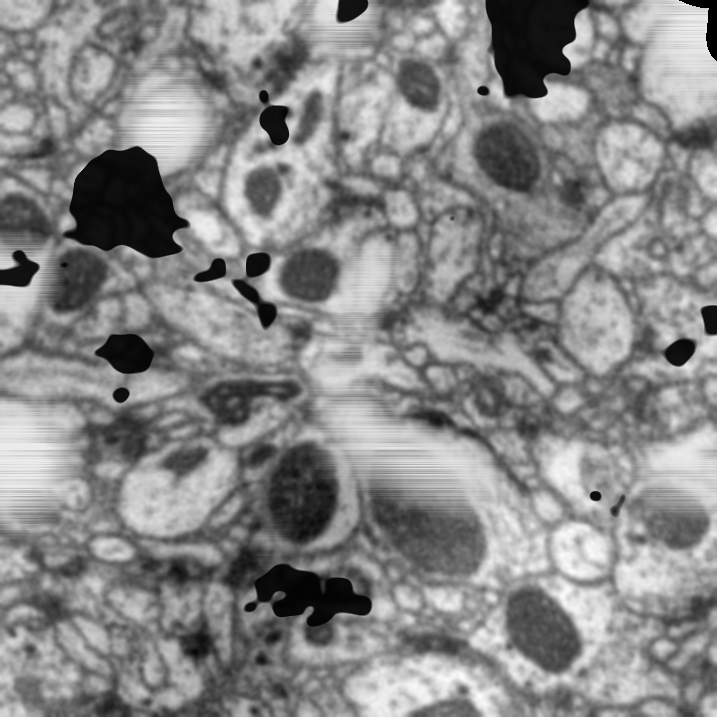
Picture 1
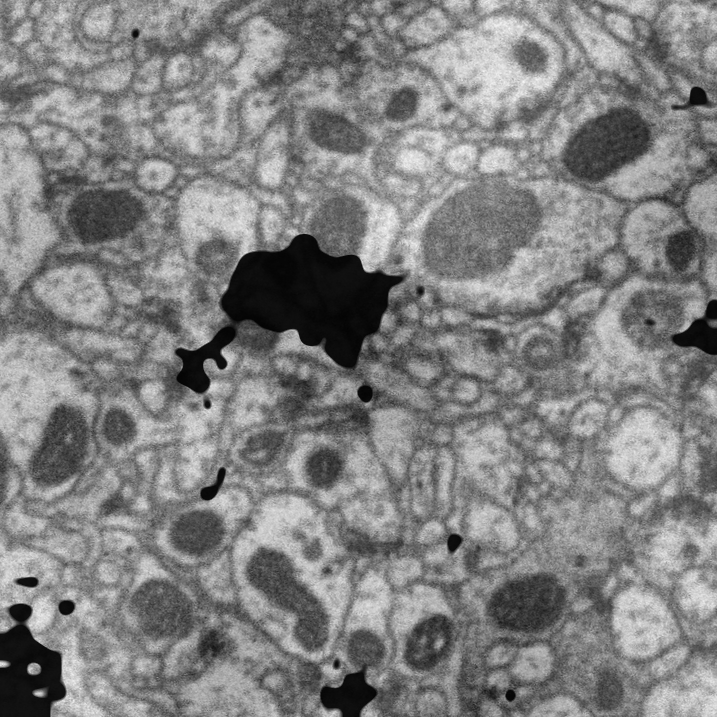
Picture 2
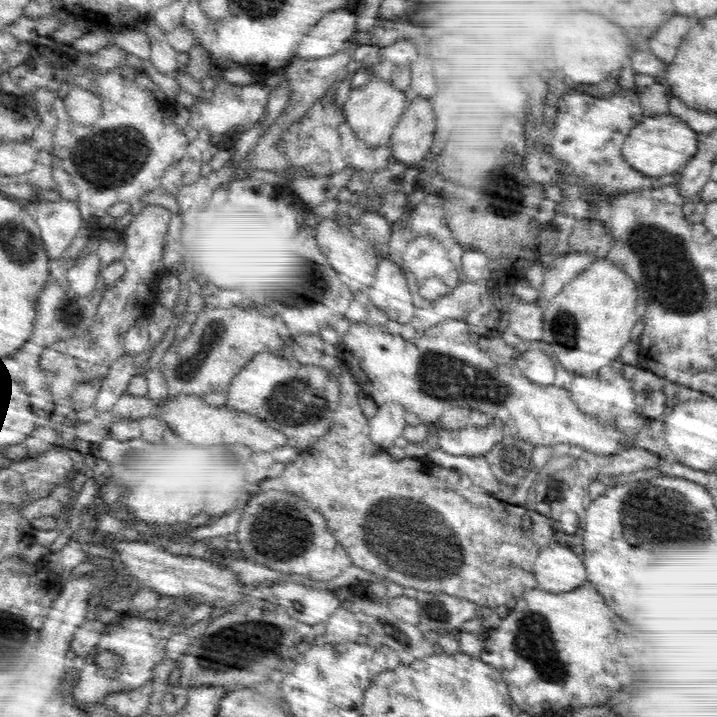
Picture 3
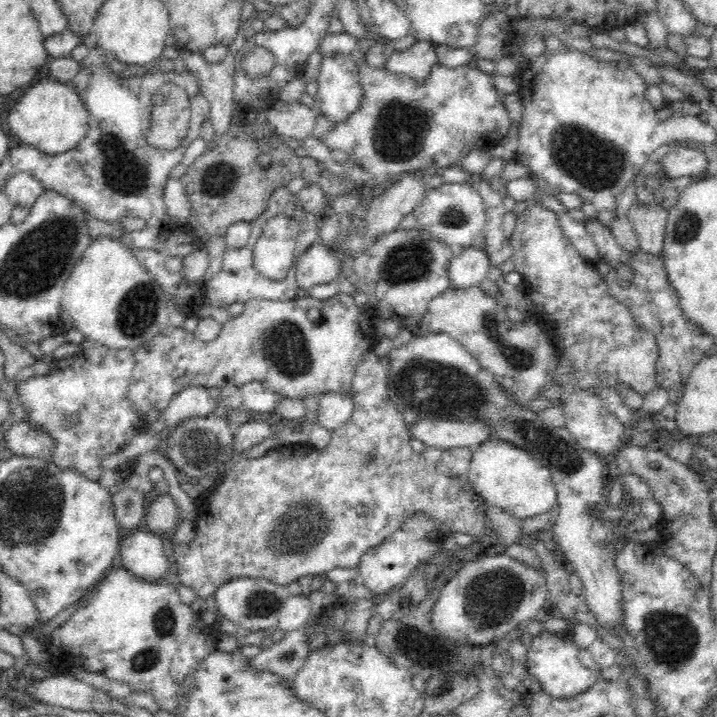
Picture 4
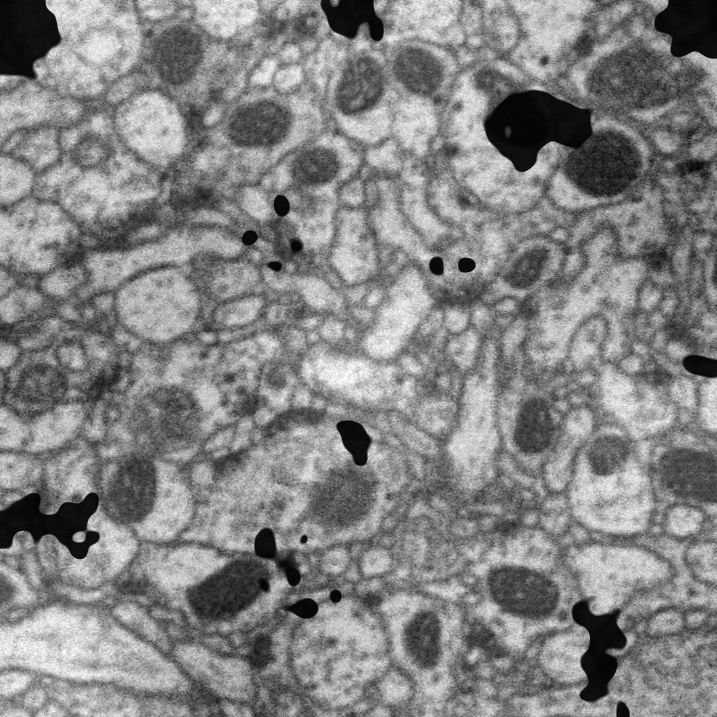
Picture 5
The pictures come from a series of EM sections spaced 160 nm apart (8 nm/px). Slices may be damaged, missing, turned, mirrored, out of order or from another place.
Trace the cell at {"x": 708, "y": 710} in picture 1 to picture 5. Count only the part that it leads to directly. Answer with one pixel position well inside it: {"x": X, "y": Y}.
{"x": 9, "y": 685}

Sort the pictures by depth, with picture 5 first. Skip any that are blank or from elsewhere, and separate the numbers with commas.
5, 2, 1, 3, 4

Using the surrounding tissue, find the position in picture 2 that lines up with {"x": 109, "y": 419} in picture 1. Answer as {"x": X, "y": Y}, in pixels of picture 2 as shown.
{"x": 165, "y": 309}

